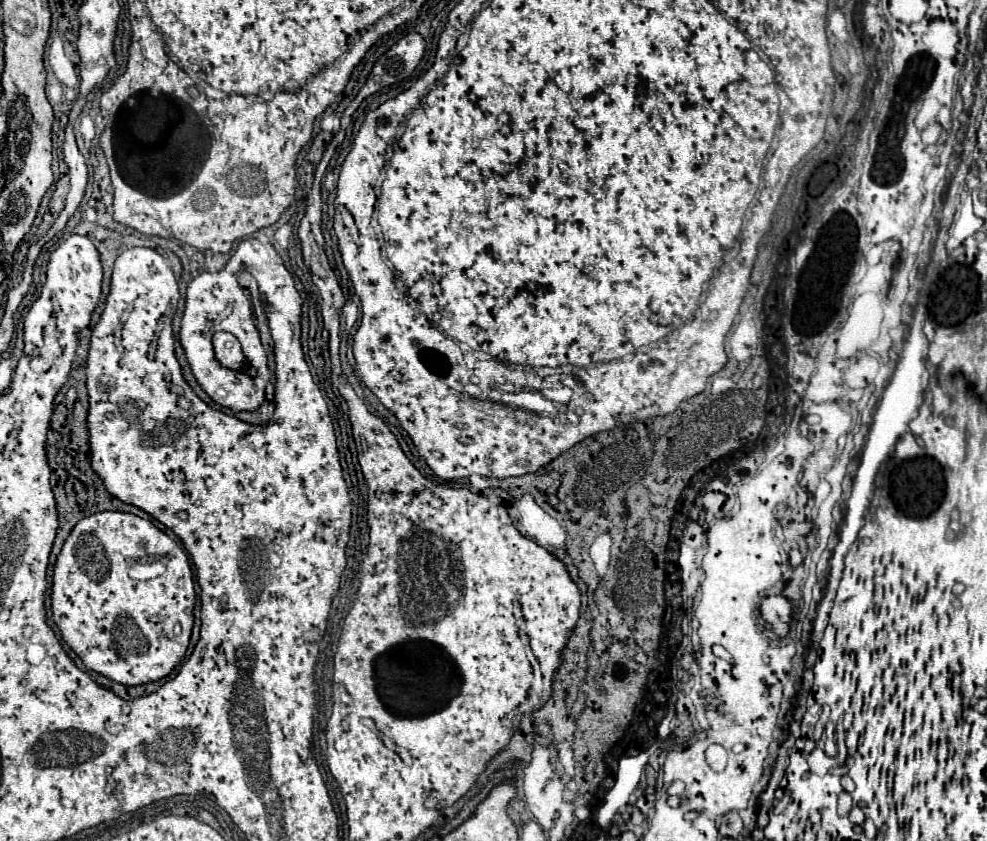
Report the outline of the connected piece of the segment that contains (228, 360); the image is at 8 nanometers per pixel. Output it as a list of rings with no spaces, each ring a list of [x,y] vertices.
[[[215,333],[213,347],[215,347],[215,355],[221,361],[221,365],[231,367],[231,369],[239,369],[243,365],[245,359],[241,353],[241,345],[231,333]]]

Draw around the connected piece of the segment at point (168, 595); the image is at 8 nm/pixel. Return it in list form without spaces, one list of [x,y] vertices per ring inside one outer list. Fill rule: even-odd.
[[[103,511],[83,517],[69,533],[53,569],[51,611],[63,641],[77,653],[87,669],[121,685],[143,685],[165,679],[183,659],[193,629],[193,575],[187,553],[149,519],[131,513]],[[135,561],[163,561],[165,573],[149,581],[131,581],[127,571]]]

